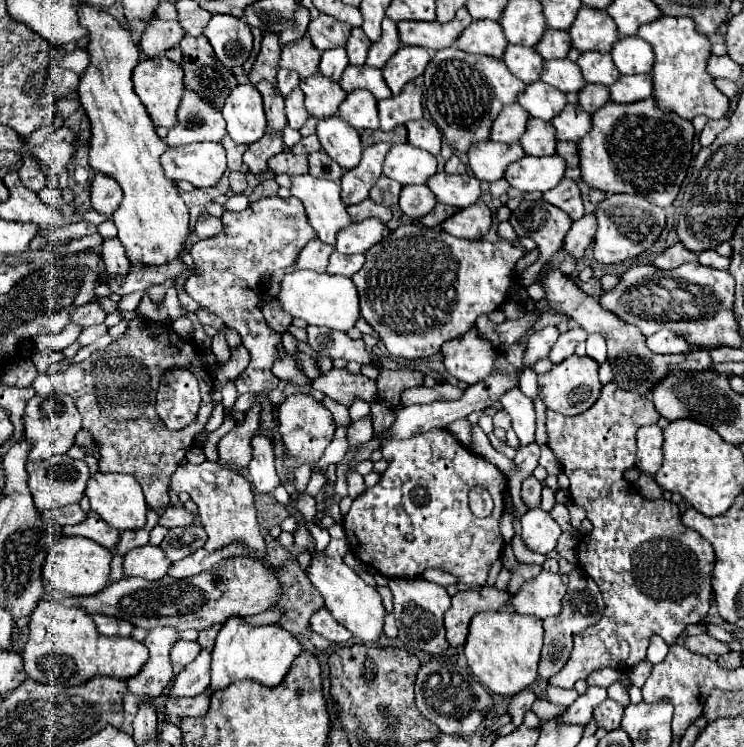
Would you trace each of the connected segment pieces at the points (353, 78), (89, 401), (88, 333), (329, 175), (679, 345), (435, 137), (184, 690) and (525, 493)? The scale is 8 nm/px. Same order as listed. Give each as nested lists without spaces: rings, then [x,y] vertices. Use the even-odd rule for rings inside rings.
[[[348,65],[348,69],[342,73],[340,87],[346,93],[350,93],[354,89],[368,89],[378,101],[392,95],[392,91],[388,89],[388,85],[382,77],[382,71],[374,69],[374,67],[368,67],[368,65],[362,65],[362,67]]]
[[[136,315],[128,327],[126,333],[110,343],[106,349],[98,349],[94,351],[88,359],[84,359],[82,363],[76,363],[72,367],[68,367],[62,373],[56,373],[52,377],[54,389],[58,393],[66,393],[74,399],[84,423],[84,429],[90,429],[94,441],[102,443],[100,449],[100,459],[98,459],[98,471],[102,473],[130,473],[138,479],[138,483],[144,489],[144,497],[146,503],[154,509],[154,511],[164,511],[170,503],[170,491],[168,491],[168,481],[174,473],[174,469],[180,465],[180,461],[186,457],[186,451],[194,445],[194,437],[198,431],[202,431],[202,427],[206,425],[206,421],[210,419],[214,401],[212,401],[212,377],[206,369],[206,365],[202,363],[202,351],[196,347],[194,341],[186,341],[182,339],[170,325],[164,323],[156,323],[144,315]],[[172,365],[182,365],[188,367],[200,381],[200,393],[202,393],[202,403],[200,403],[200,413],[196,423],[184,427],[182,431],[170,431],[166,429],[166,425],[162,423],[162,419],[158,417],[154,403],[156,403],[156,389],[162,377],[162,371],[170,369]]]
[[[102,323],[102,325],[92,325],[92,327],[84,327],[82,329],[82,333],[80,333],[80,337],[76,339],[82,347],[84,345],[90,345],[90,343],[94,343],[98,337],[102,337],[102,335],[106,335],[106,331],[108,331],[108,327]]]
[[[324,151],[318,153],[310,153],[308,155],[310,161],[310,175],[312,177],[322,177],[322,179],[330,179],[330,181],[340,181],[340,177],[344,175],[344,169],[330,159]]]
[[[660,329],[658,333],[646,337],[646,345],[652,353],[684,353],[690,351],[690,345],[670,329]]]
[[[418,119],[418,121],[408,121],[406,123],[408,129],[408,143],[414,147],[420,147],[424,151],[430,151],[432,155],[440,153],[440,143],[442,143],[442,133],[440,129],[426,121],[426,119]]]
[[[200,651],[200,655],[184,667],[178,675],[174,675],[174,683],[168,691],[170,697],[196,697],[206,691],[210,683],[210,651]]]
[[[526,477],[522,481],[522,501],[532,509],[540,505],[540,493],[542,493],[542,483],[536,477]]]

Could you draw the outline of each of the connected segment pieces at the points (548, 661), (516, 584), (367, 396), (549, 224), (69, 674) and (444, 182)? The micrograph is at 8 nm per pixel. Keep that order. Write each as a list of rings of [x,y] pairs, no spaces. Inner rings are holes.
[[[574,569],[568,575],[568,591],[564,595],[562,601],[562,613],[558,613],[558,617],[550,617],[544,621],[544,647],[542,647],[542,657],[540,657],[540,677],[542,679],[550,679],[554,677],[558,671],[564,669],[572,647],[574,647],[574,635],[582,633],[582,629],[588,629],[590,625],[598,623],[602,619],[604,613],[604,601],[600,595],[598,585],[586,577],[586,573],[582,573],[582,569]]]
[[[506,545],[504,553],[502,553],[502,563],[504,567],[510,571],[510,583],[508,583],[508,593],[516,593],[524,581],[536,577],[542,571],[542,565],[534,565],[534,563],[522,563],[514,557],[512,549]]]
[[[332,369],[330,373],[316,377],[312,387],[346,407],[350,407],[356,397],[362,397],[368,403],[376,399],[376,381],[366,379],[364,375],[350,375],[346,369]]]
[[[522,199],[520,205],[512,211],[512,215],[510,215],[508,221],[512,223],[512,227],[514,227],[514,231],[516,231],[518,235],[534,239],[536,245],[538,245],[538,249],[540,249],[540,259],[529,266],[519,278],[519,284],[528,288],[536,281],[536,277],[538,277],[538,273],[541,272],[544,263],[562,247],[562,241],[564,241],[564,237],[566,237],[570,225],[572,225],[572,221],[570,221],[570,217],[568,217],[564,211],[560,211],[558,207],[554,207],[554,205],[550,205],[550,203],[542,201],[542,199],[536,199],[536,201],[526,201],[526,199]]]
[[[40,601],[28,623],[30,635],[22,651],[24,669],[30,679],[48,685],[74,687],[90,681],[94,675],[130,679],[146,663],[146,645],[132,637],[106,637],[98,633],[92,617],[78,607],[66,607],[56,601]]]
[[[434,173],[426,183],[430,191],[436,195],[438,203],[456,205],[458,209],[472,205],[480,197],[480,181],[476,177],[464,175],[448,175],[448,173]]]

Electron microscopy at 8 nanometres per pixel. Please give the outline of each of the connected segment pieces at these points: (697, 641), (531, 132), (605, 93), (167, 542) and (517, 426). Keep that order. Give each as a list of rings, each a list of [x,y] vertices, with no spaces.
[[[706,633],[702,635],[696,635],[696,637],[686,637],[684,639],[684,647],[690,649],[692,653],[698,653],[698,655],[724,655],[728,653],[728,645],[722,643],[722,641],[716,641],[712,637],[708,637]]]
[[[530,117],[530,125],[526,125],[526,133],[522,135],[520,145],[528,155],[536,157],[554,155],[556,153],[554,127],[548,121],[538,121]]]
[[[586,85],[578,93],[578,103],[584,111],[594,113],[598,107],[602,107],[606,101],[610,101],[610,91],[606,85]]]
[[[186,525],[186,527],[176,527],[168,529],[168,535],[162,541],[162,551],[170,561],[180,561],[188,555],[192,555],[196,549],[204,547],[206,543],[206,531],[202,525]]]
[[[508,389],[500,395],[498,403],[502,409],[512,417],[512,427],[520,439],[522,445],[528,445],[534,441],[536,421],[534,421],[534,405],[532,401],[518,389]]]

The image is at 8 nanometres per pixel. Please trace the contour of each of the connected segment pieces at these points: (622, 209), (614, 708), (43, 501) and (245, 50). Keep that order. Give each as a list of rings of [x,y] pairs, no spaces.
[[[606,195],[606,199],[596,205],[594,215],[598,221],[598,235],[594,237],[594,259],[598,263],[620,263],[640,255],[654,245],[666,227],[664,209],[648,203],[644,197],[634,195]]]
[[[604,699],[600,705],[594,707],[594,719],[596,719],[598,727],[602,727],[606,731],[618,729],[622,715],[624,715],[624,707],[618,705],[616,701],[610,701],[610,699]]]
[[[54,455],[44,461],[28,461],[26,469],[28,469],[28,489],[32,493],[34,505],[40,511],[50,511],[50,509],[78,503],[82,499],[86,483],[90,479],[90,469],[88,469],[86,461],[82,461],[82,459],[76,461],[68,455]]]
[[[212,15],[208,27],[204,29],[204,35],[214,47],[218,61],[226,69],[244,65],[244,61],[250,57],[252,33],[250,27],[238,17]]]

